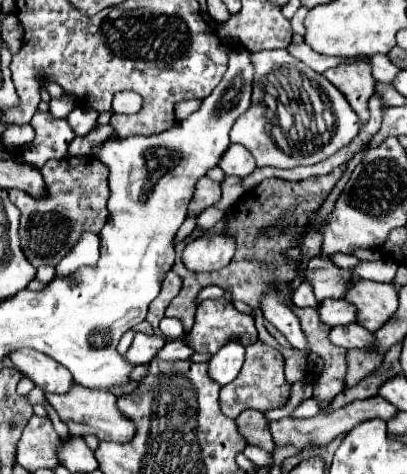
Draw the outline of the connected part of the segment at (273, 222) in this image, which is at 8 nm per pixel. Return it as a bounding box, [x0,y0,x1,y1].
[166,166,346,333]

